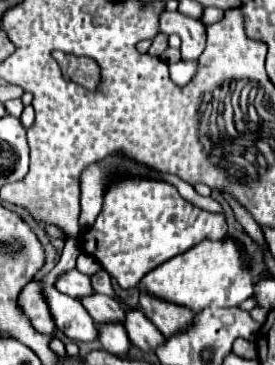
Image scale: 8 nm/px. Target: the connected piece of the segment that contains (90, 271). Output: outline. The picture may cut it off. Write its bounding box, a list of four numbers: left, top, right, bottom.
[76,253,100,277]

